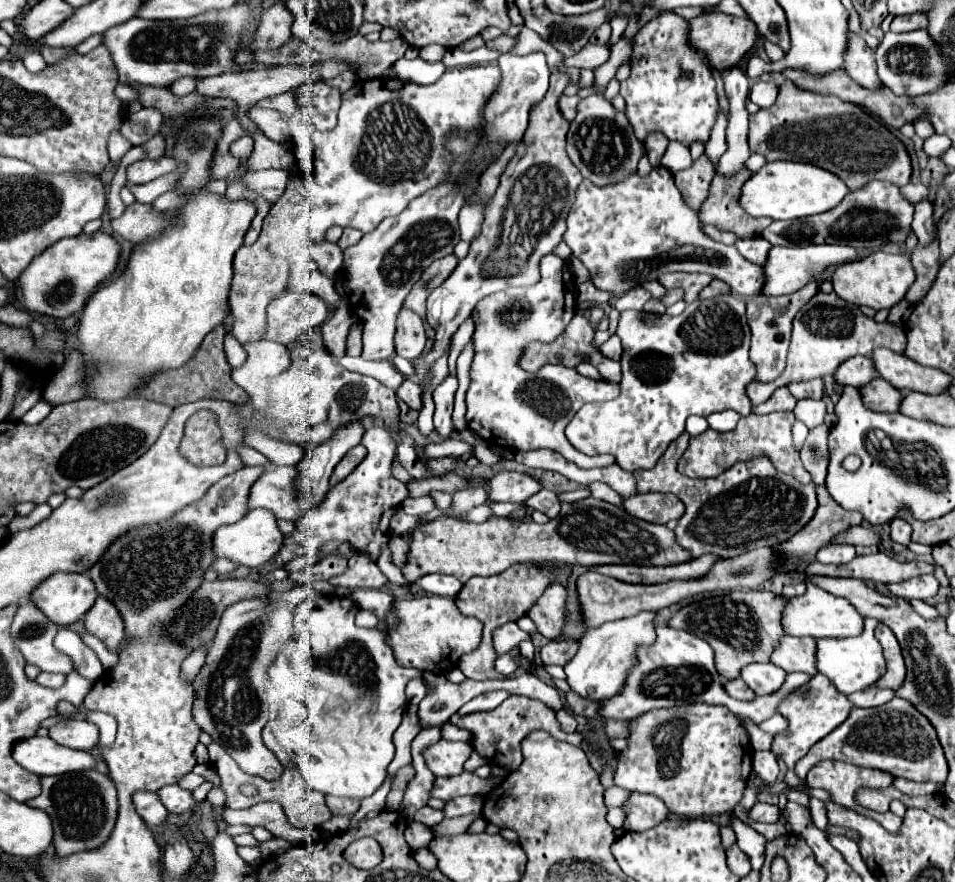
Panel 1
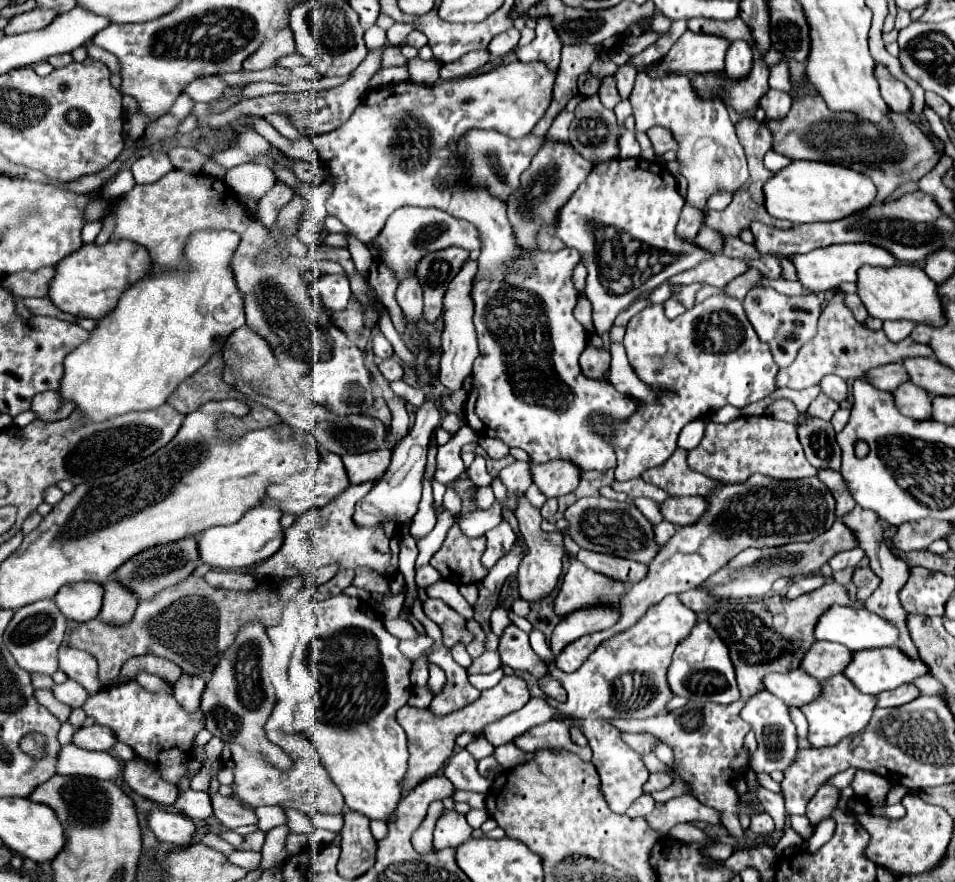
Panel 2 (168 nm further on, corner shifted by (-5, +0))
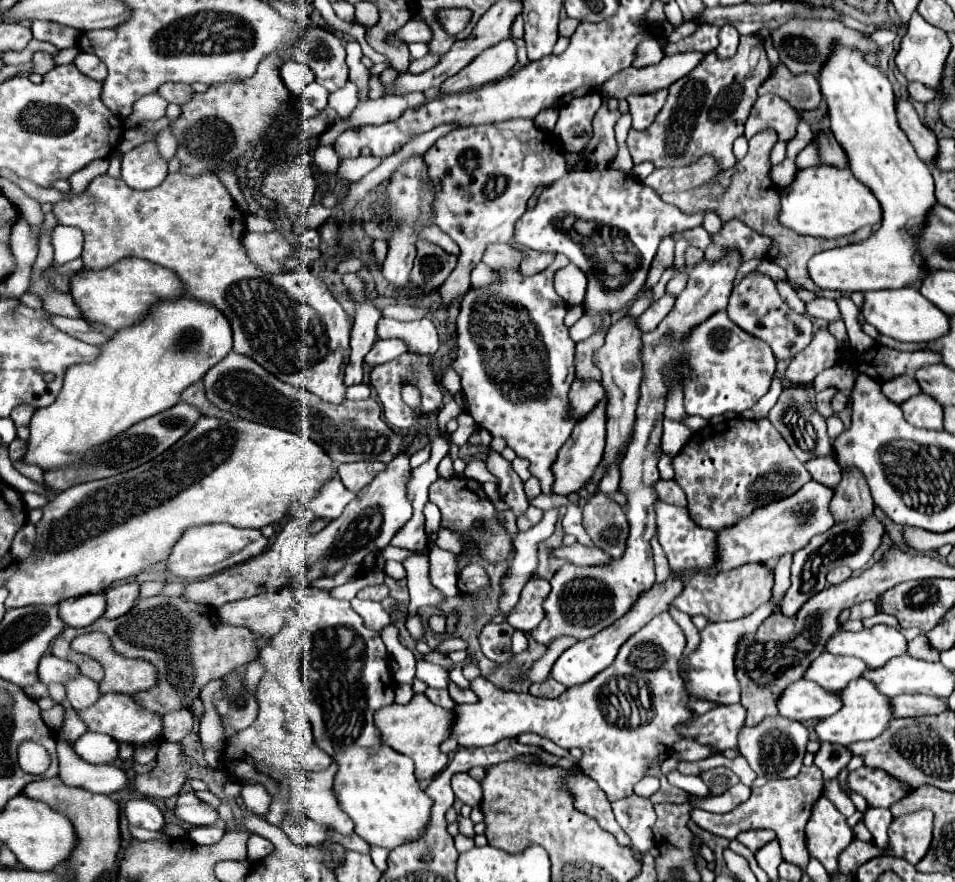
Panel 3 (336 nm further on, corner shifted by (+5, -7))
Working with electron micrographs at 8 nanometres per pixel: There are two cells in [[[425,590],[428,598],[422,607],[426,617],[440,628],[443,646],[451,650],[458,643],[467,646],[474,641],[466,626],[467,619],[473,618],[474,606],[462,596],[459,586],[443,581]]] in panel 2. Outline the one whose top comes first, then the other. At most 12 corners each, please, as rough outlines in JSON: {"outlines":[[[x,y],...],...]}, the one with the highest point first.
{"outlines":[[[453,581],[427,587],[428,598],[441,599],[464,619],[473,618],[474,606]],[[427,598],[426,617],[449,650],[475,636],[467,619],[441,599]]]}

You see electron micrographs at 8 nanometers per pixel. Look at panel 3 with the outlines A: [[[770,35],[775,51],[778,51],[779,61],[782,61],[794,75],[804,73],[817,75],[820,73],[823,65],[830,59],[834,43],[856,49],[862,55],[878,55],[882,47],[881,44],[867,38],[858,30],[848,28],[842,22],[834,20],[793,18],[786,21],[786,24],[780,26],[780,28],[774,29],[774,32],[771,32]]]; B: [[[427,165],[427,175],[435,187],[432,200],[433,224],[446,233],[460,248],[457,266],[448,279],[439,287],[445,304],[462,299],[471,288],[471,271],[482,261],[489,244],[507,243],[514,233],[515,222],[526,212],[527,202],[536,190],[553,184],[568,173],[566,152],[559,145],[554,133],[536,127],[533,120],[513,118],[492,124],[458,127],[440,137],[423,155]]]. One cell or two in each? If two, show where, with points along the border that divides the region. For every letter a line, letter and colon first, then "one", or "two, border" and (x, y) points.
A: one
B: one

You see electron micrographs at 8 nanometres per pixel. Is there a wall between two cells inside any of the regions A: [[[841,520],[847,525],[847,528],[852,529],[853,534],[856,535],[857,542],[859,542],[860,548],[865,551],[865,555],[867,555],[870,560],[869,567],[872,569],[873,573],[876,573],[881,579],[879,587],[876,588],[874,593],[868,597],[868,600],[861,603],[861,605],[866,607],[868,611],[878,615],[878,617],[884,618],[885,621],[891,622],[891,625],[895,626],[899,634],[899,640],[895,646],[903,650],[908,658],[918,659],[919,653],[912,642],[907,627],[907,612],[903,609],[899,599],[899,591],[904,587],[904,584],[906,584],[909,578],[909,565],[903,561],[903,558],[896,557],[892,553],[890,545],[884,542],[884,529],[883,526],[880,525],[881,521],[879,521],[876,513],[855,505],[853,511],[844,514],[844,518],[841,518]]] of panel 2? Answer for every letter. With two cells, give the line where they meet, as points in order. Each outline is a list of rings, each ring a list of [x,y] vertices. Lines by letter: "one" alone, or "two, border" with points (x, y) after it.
A: one

